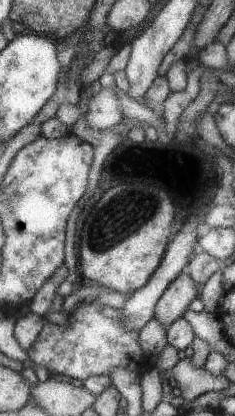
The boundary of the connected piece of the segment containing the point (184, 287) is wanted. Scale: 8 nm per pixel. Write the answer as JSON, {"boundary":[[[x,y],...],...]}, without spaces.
{"boundary":[[[179,273],[155,303],[153,318],[161,326],[169,326],[183,316],[188,304],[198,296],[199,286],[191,282],[187,274]]]}

